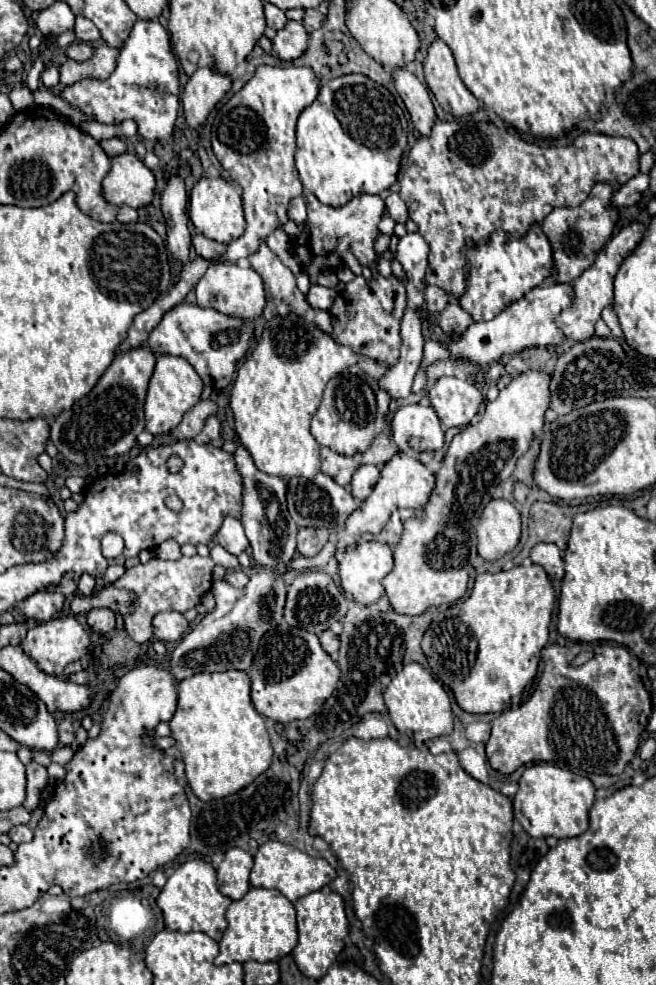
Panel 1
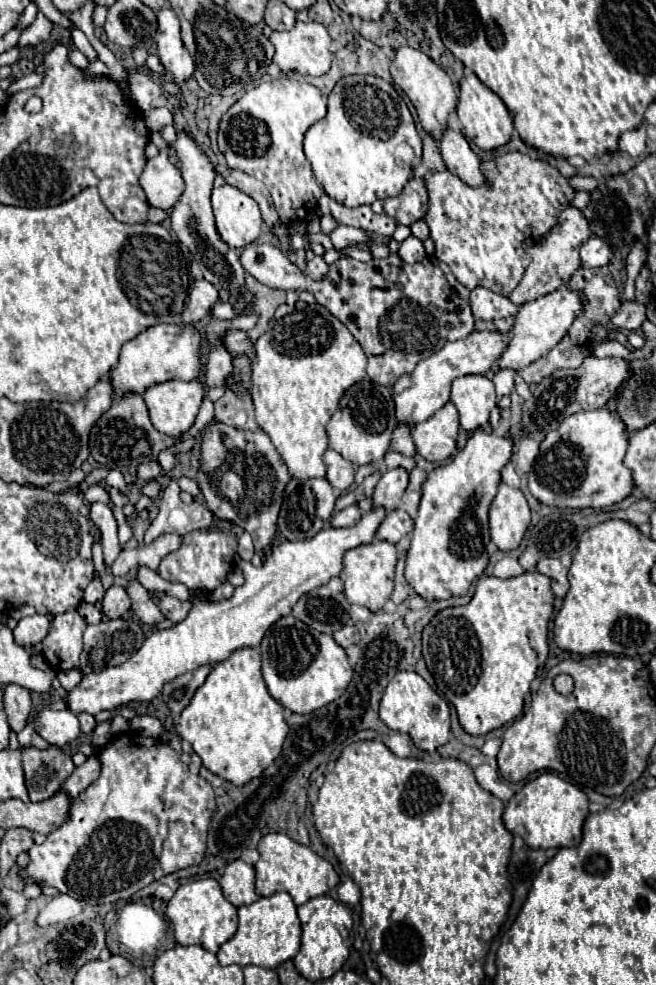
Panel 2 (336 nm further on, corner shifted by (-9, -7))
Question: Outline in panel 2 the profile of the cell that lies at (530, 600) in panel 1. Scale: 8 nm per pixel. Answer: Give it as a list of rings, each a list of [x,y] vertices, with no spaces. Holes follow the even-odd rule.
[[[526,571],[518,577],[512,577],[512,579],[498,579],[498,577],[488,577],[488,575],[482,575],[478,579],[478,585],[476,585],[476,591],[474,591],[474,597],[470,599],[468,605],[464,607],[448,607],[444,611],[440,611],[422,631],[422,653],[424,653],[424,659],[426,659],[426,665],[428,665],[428,671],[432,673],[434,681],[436,681],[436,687],[438,691],[456,707],[456,713],[458,713],[458,719],[460,719],[460,725],[464,727],[466,733],[470,735],[486,735],[490,733],[492,729],[500,729],[502,725],[506,725],[508,721],[514,721],[520,713],[522,713],[522,707],[524,707],[524,699],[526,695],[530,693],[530,683],[532,679],[536,677],[540,665],[546,663],[548,659],[548,624],[554,616],[554,593],[550,589],[550,579],[538,571]],[[474,663],[480,665],[482,673],[474,673]],[[478,679],[478,681],[476,681]]]

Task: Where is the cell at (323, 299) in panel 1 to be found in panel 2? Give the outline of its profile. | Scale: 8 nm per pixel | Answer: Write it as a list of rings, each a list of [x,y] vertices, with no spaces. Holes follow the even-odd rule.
[[[314,257],[312,261],[306,263],[306,271],[308,271],[308,277],[310,277],[310,279],[320,281],[320,279],[326,277],[326,273],[328,273],[328,265],[326,265],[326,261],[324,261],[322,257]]]

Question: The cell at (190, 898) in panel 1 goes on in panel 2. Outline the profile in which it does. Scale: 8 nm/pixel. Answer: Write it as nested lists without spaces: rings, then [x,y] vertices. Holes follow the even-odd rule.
[[[211,877],[192,879],[180,885],[168,901],[166,915],[174,925],[174,937],[180,945],[202,945],[212,953],[218,953],[218,949],[234,937],[238,927],[236,907],[226,901],[220,883]]]

